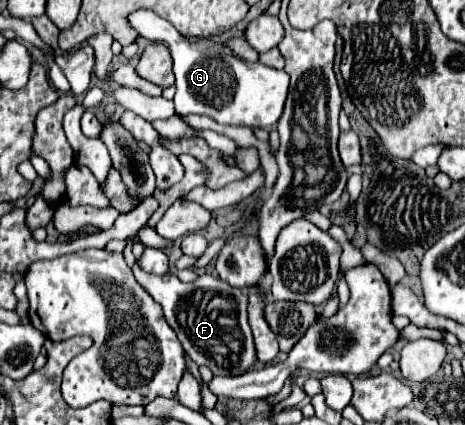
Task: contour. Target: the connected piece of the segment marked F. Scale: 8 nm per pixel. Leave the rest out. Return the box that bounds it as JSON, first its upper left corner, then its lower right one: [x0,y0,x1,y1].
[134,263,258,377]

